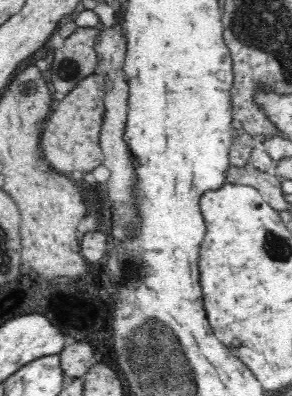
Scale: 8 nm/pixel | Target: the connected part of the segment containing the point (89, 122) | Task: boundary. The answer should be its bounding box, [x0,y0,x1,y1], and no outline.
[40,74,106,177]

